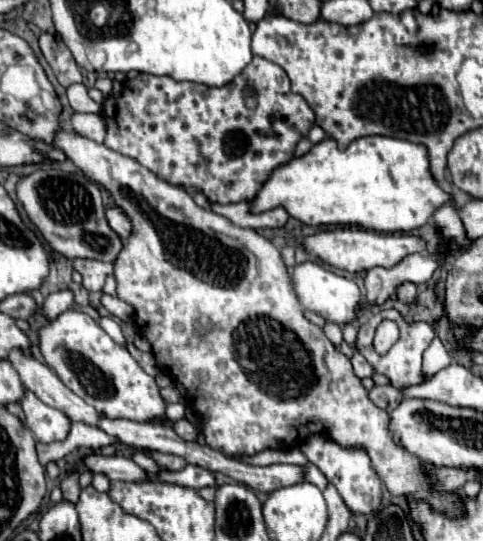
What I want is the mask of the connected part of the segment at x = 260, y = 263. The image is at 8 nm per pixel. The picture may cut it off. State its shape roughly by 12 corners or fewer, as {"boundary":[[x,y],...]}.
{"boundary":[[54,145],[130,217],[114,261],[206,445],[366,449],[460,517],[304,317],[280,251],[138,161]]}

